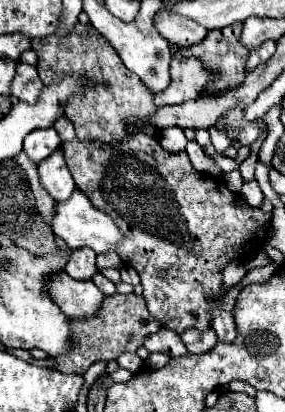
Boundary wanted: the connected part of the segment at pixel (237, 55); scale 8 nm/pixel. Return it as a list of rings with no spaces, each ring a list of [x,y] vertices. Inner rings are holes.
[[[233,24],[227,28],[211,30],[199,44],[183,48],[183,56],[195,56],[207,70],[219,74],[219,80],[211,84],[205,94],[235,88],[245,80],[245,62],[249,50],[243,48],[237,40],[241,26],[243,24]]]

